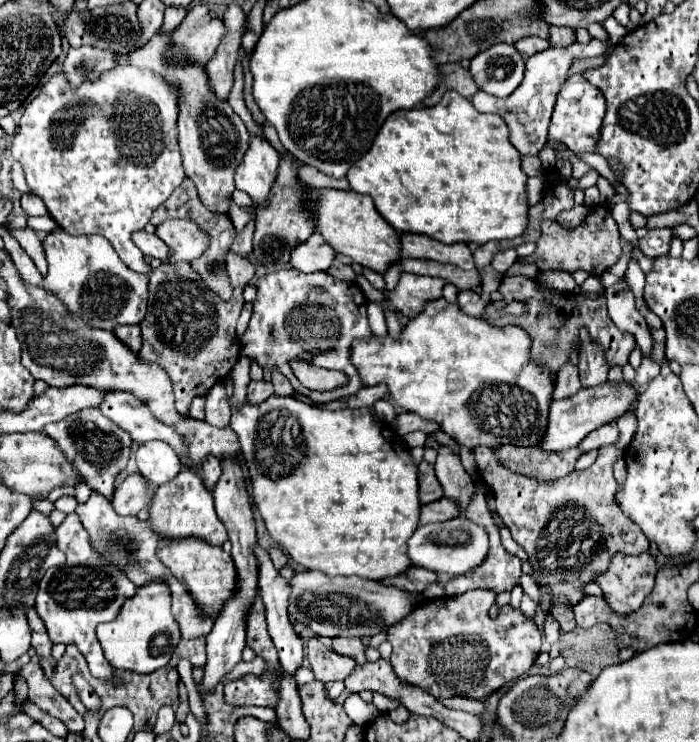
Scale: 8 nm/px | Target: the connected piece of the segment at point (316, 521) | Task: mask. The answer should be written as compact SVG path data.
M271 395L259 405L245 403L231 415L231 427L239 437L245 465L251 473L253 501L265 521L271 539L303 569L321 571L327 577L357 575L381 581L407 571L405 543L417 529L417 465L397 439L383 437L373 413L363 409L325 411L295 397Z

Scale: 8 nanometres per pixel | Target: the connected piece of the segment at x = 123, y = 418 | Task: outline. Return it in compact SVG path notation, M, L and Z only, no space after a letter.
M111 391L103 395L103 401L97 405L97 409L109 417L113 423L117 423L121 429L125 429L133 441L147 443L151 439L167 441L183 461L189 463L185 457L185 443L173 429L165 427L165 423L157 421L141 401L137 401L131 393L125 391Z

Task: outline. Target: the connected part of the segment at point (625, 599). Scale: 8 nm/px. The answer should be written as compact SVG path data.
M619 553L613 557L609 569L601 577L595 577L595 583L603 589L609 607L619 615L627 615L643 605L645 597L653 591L655 573L655 559L651 559L649 553Z

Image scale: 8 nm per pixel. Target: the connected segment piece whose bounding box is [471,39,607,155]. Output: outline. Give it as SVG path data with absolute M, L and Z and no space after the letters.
M593 39L587 45L573 43L569 47L549 47L549 49L527 59L525 77L523 77L521 85L509 97L499 99L499 97L493 97L485 91L477 91L475 97L471 99L471 103L481 113L497 113L503 117L503 121L507 123L507 127L511 131L511 143L519 149L521 155L537 155L539 149L547 143L547 129L549 129L555 97L557 97L559 89L563 87L563 83L567 81L573 61L597 57L597 55L605 53L605 47L607 45L603 41L597 41L597 39Z

